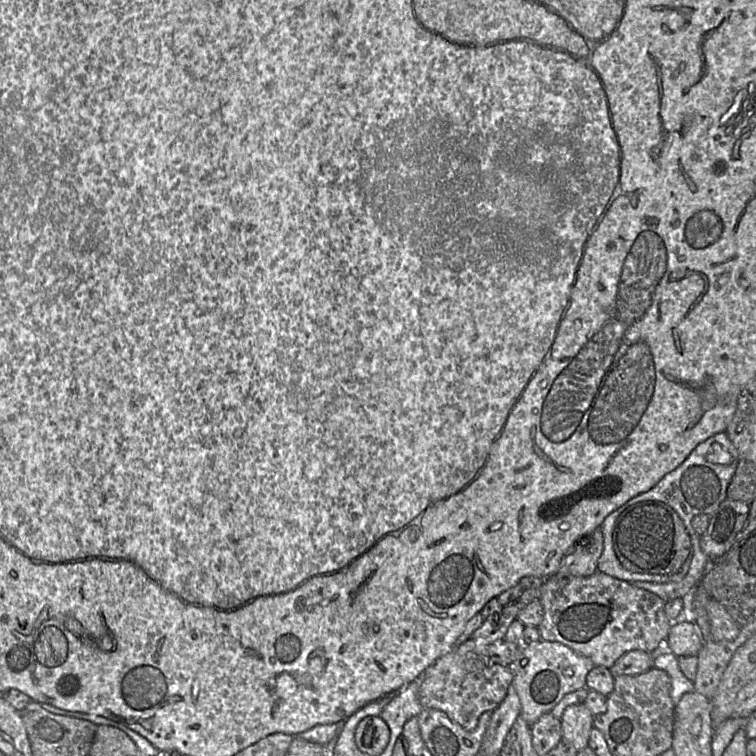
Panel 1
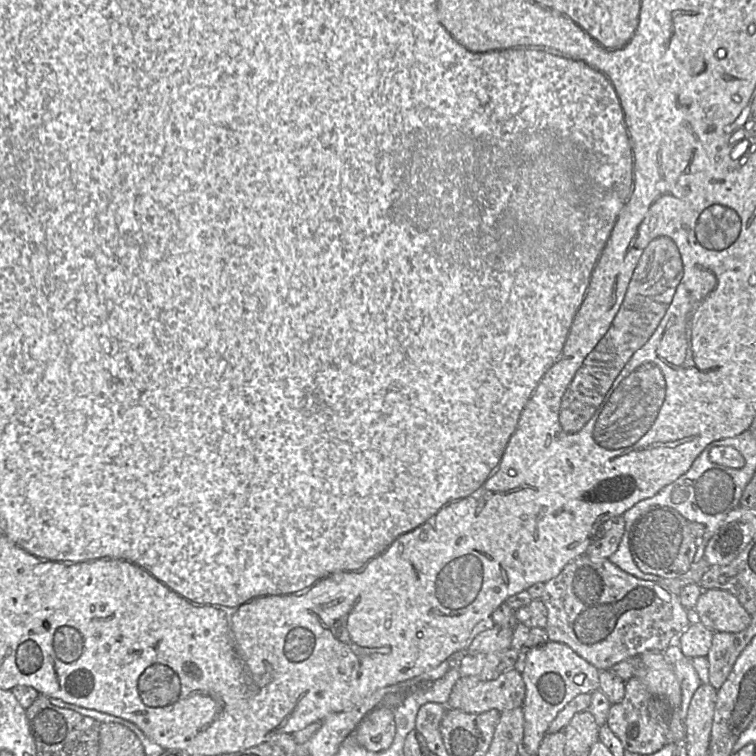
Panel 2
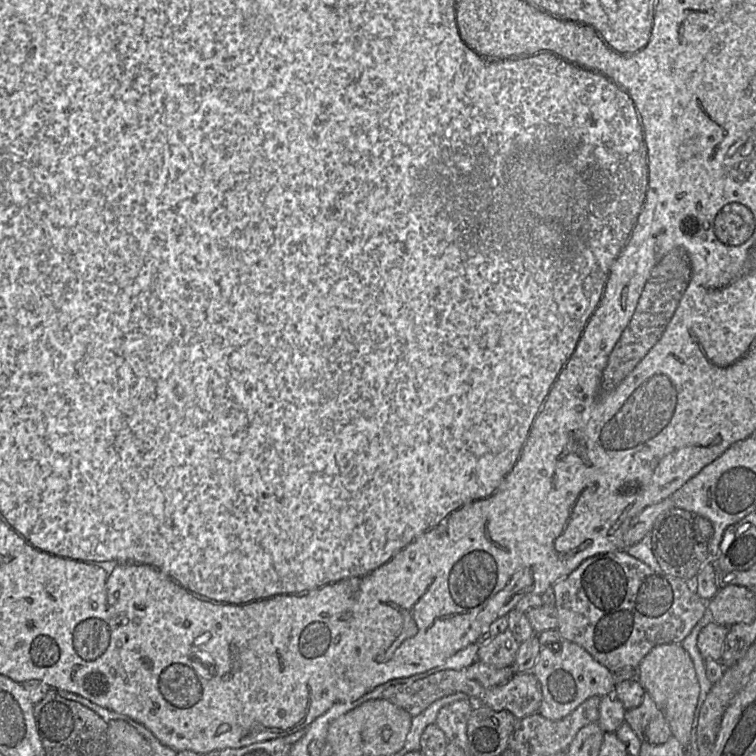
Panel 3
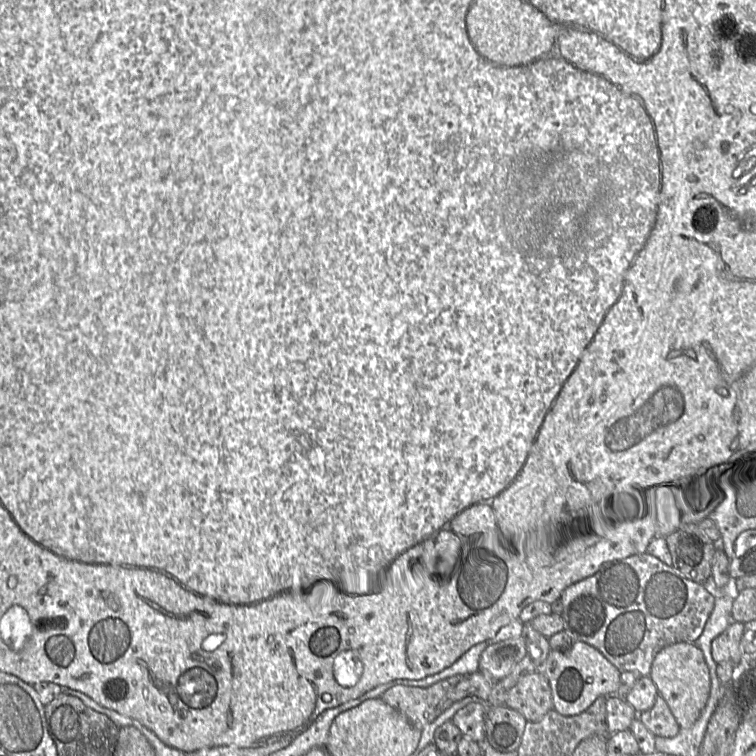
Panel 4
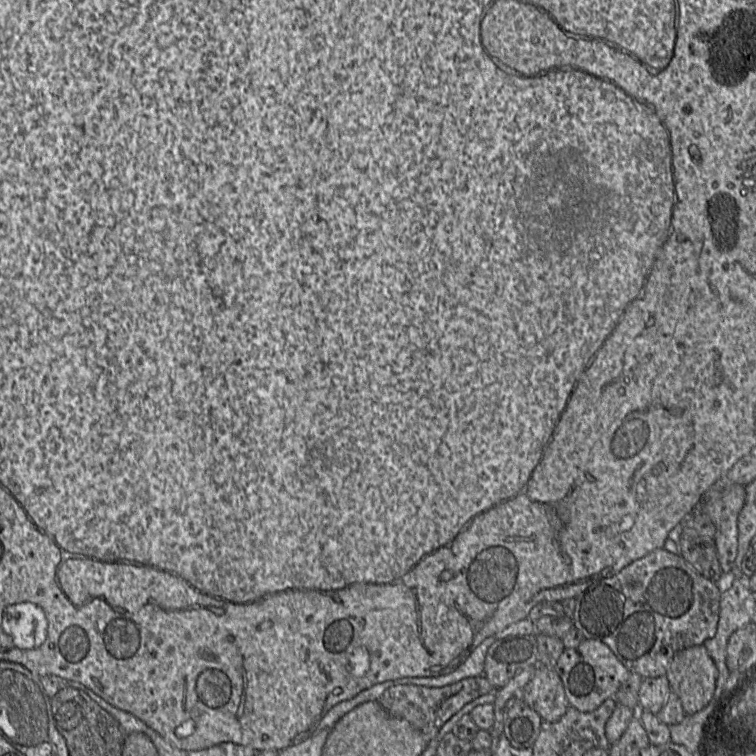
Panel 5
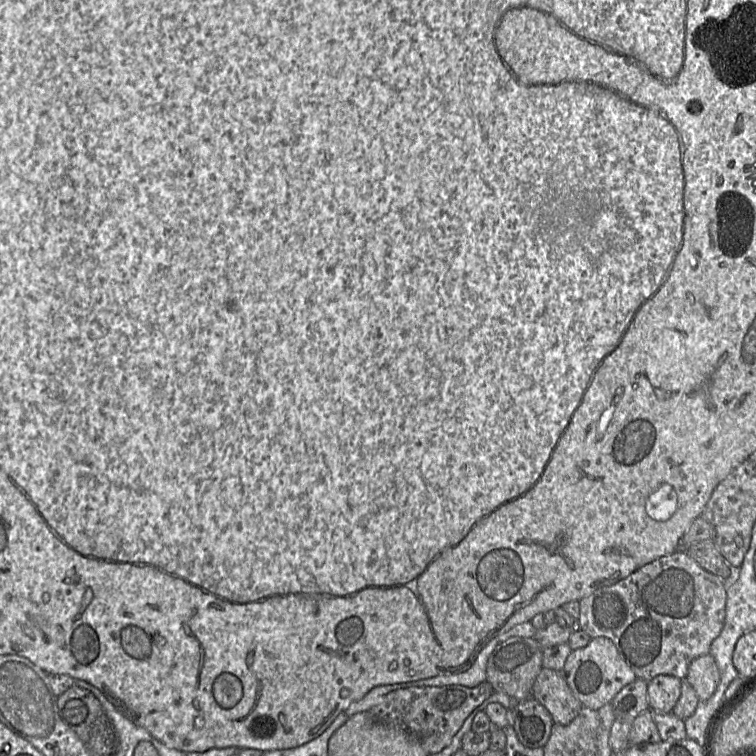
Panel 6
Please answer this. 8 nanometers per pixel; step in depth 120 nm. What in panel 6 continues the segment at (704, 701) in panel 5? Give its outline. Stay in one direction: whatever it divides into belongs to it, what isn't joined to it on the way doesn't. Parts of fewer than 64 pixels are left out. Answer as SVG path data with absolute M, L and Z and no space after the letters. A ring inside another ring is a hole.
M709 653L694 659L685 678L695 690L700 701L709 699L720 682L720 672L713 656Z

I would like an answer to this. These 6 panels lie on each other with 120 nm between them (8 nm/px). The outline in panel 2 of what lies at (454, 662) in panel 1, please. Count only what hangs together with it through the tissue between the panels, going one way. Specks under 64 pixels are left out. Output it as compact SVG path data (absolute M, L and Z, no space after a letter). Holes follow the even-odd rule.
M518 668L510 669L494 680L460 677L452 688L448 708L480 714L491 709L499 712L522 707L526 687Z

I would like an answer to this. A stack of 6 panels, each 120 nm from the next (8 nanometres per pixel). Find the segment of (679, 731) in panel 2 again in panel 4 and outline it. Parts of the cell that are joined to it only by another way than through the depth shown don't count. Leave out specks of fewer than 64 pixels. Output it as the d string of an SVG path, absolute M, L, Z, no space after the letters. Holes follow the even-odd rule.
M657 695L651 709L638 712L637 717L656 737L671 738L680 731L680 727L668 704L660 695Z

